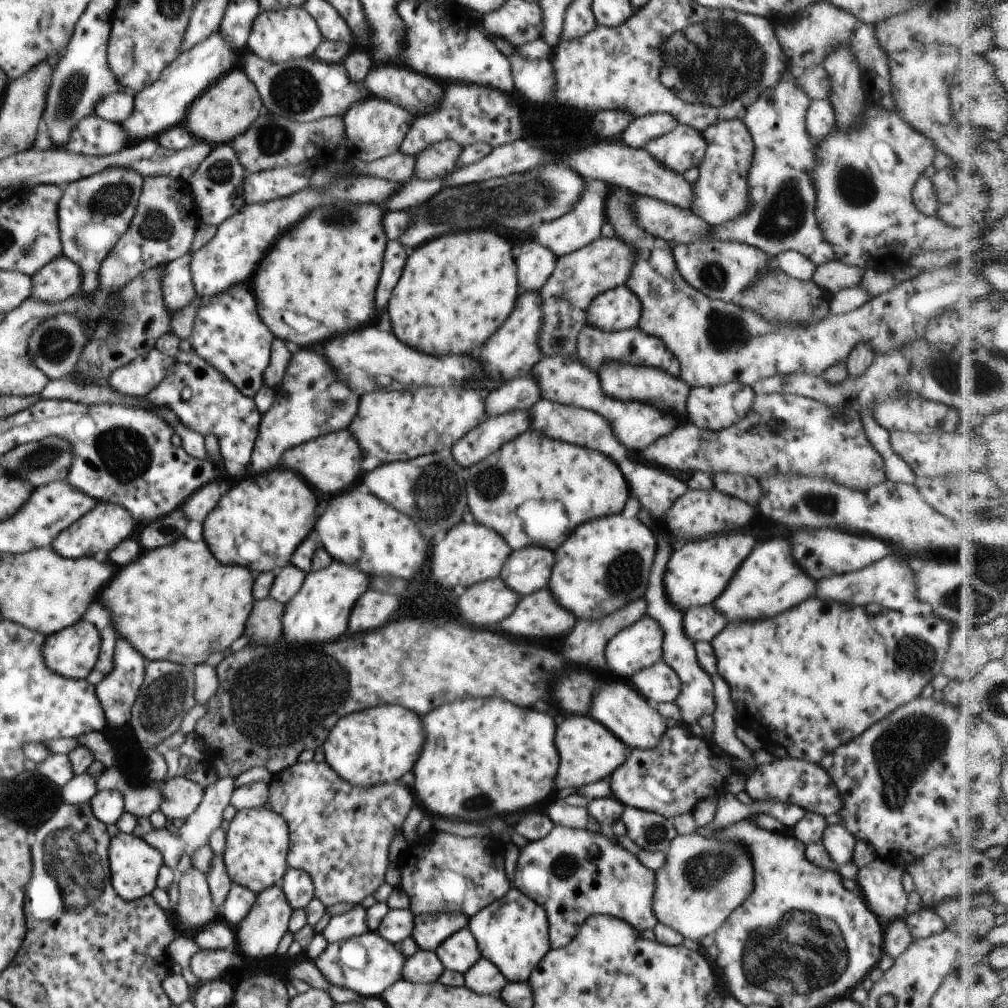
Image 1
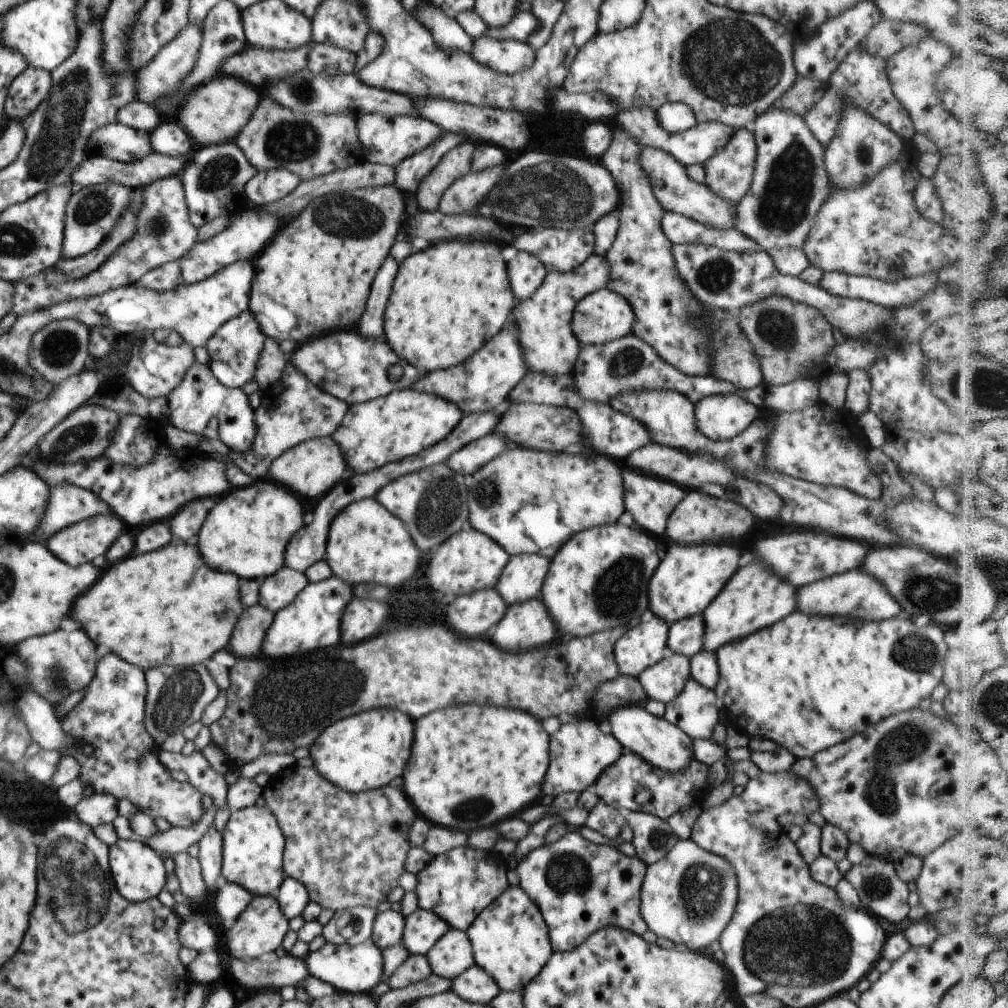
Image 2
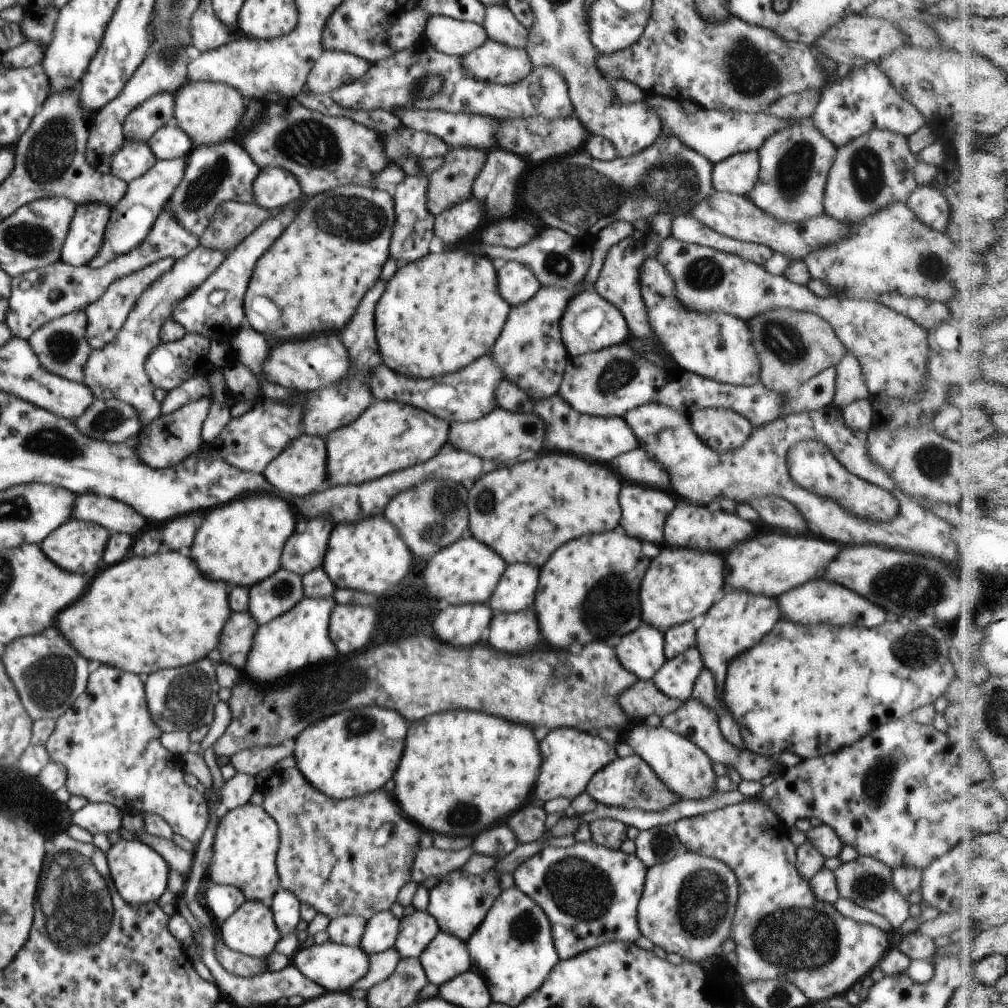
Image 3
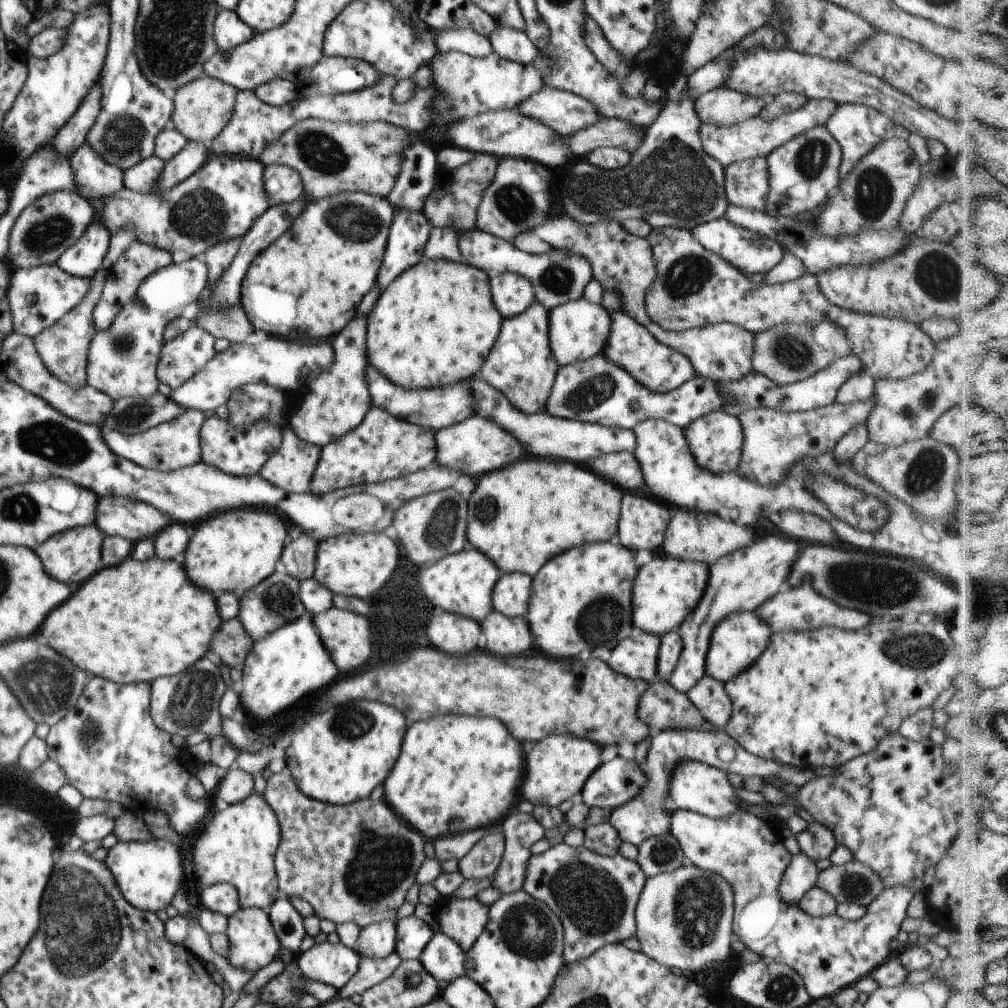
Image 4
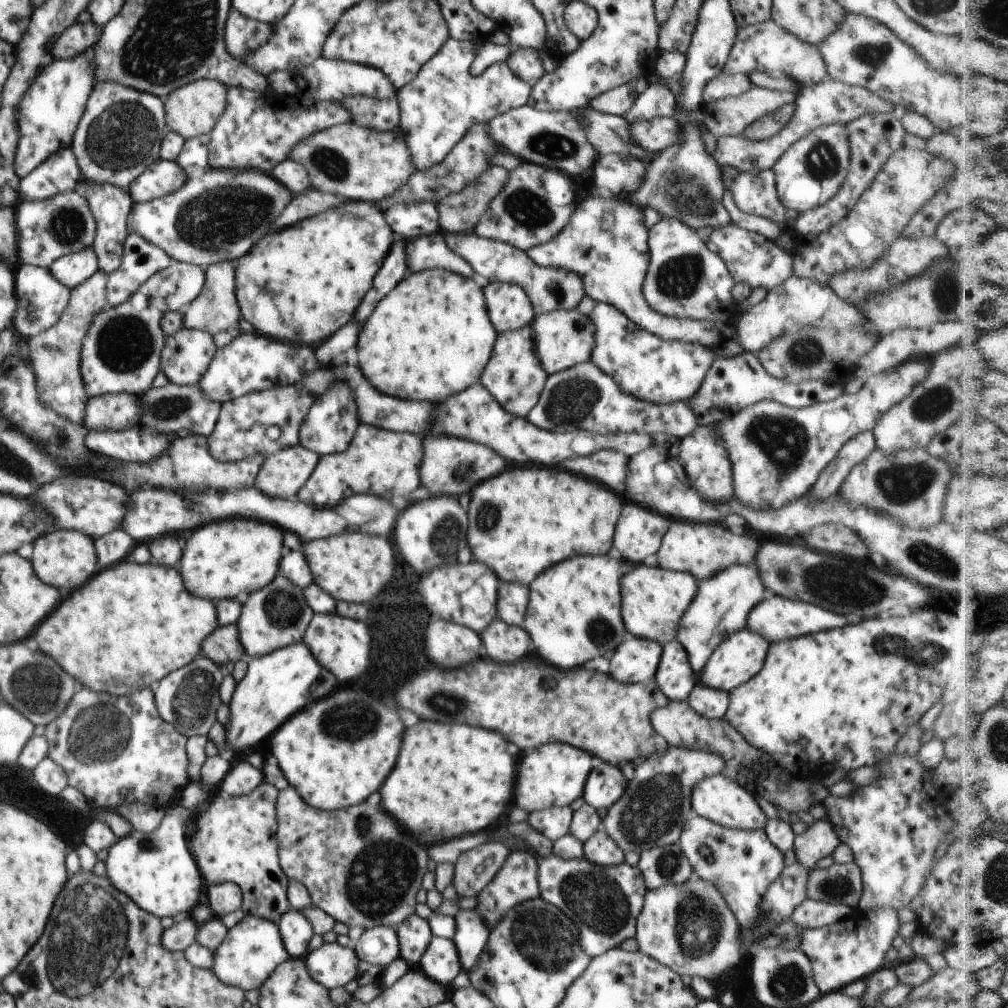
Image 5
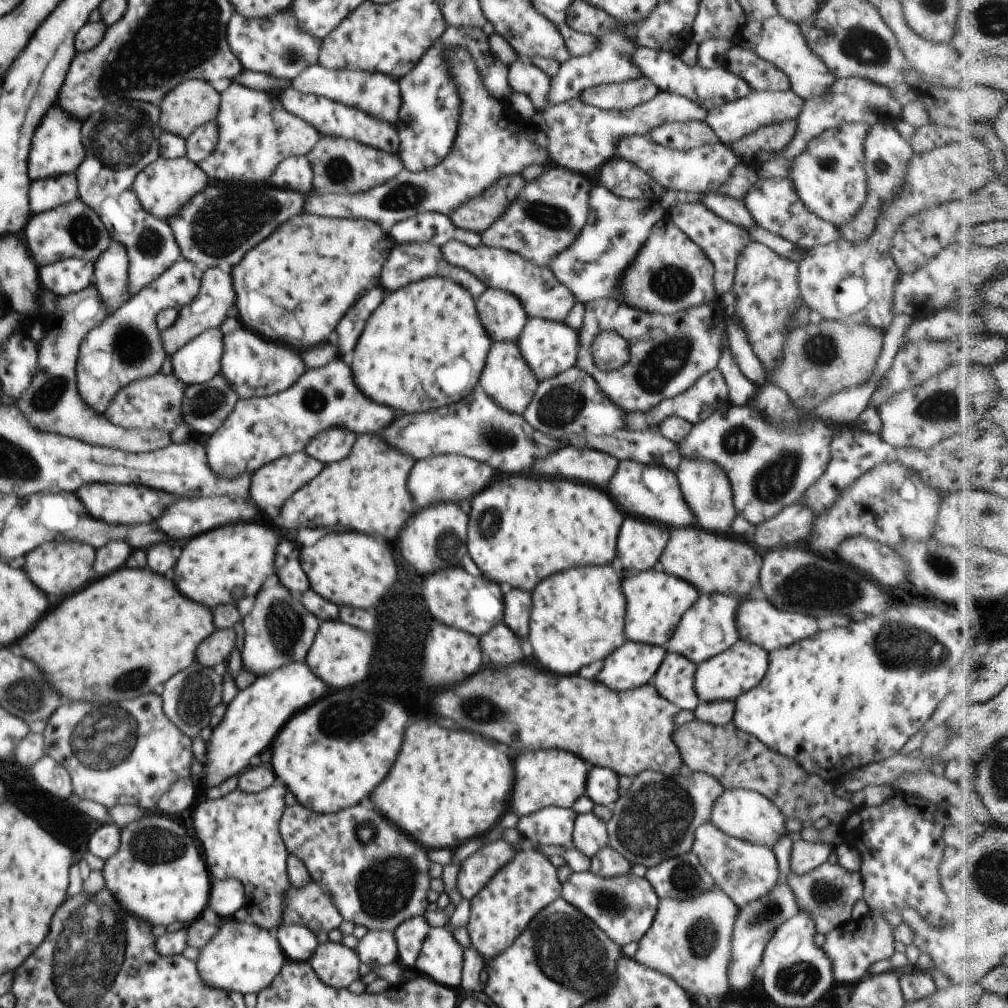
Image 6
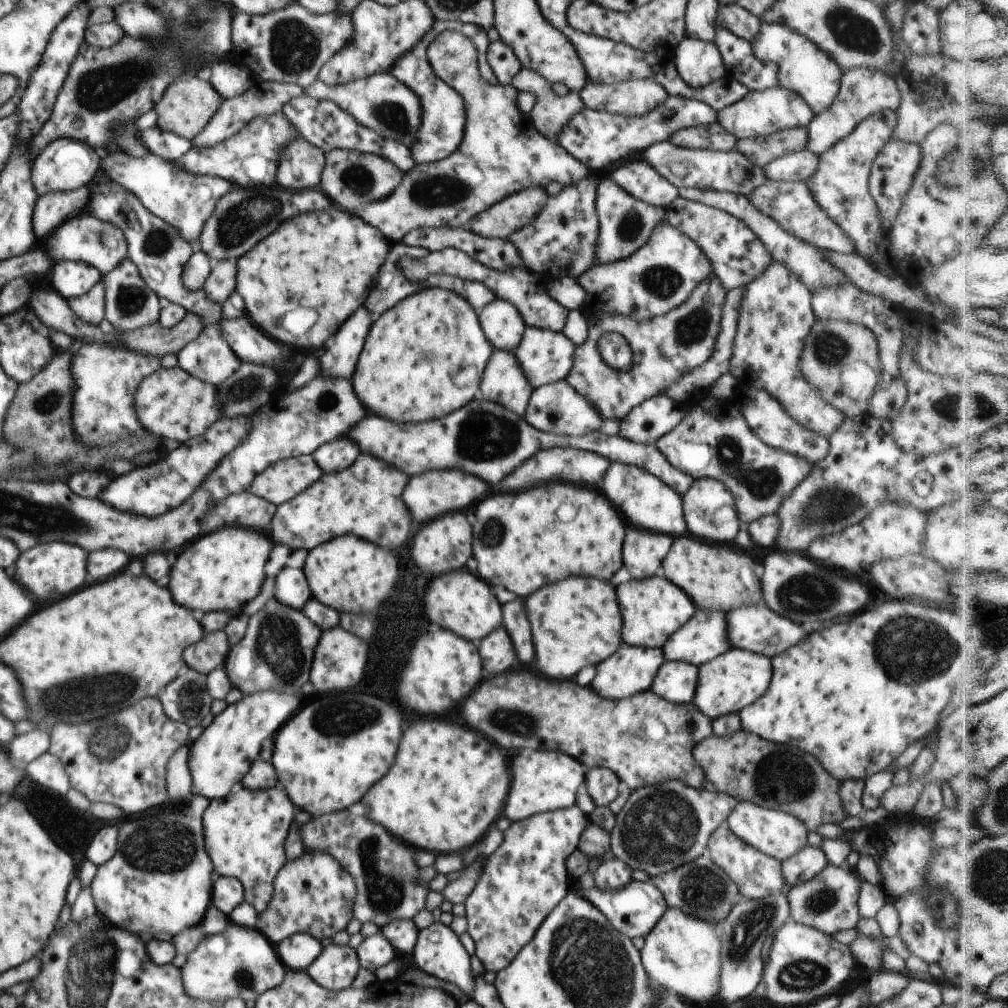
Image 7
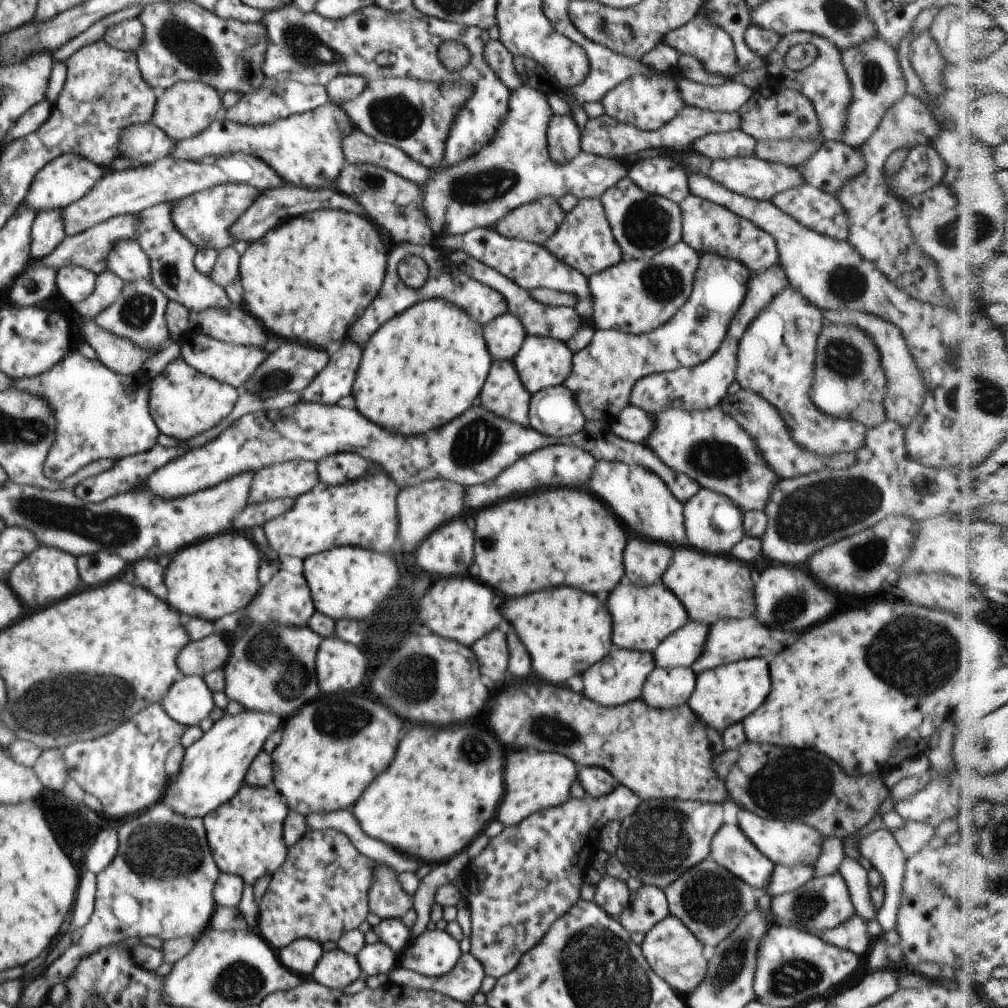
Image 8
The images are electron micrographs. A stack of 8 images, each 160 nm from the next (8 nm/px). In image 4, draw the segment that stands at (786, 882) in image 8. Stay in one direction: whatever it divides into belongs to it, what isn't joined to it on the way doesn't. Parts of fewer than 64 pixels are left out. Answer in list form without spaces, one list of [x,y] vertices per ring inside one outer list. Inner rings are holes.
[[[818,821],[808,823],[808,828],[796,835],[802,853],[814,861],[829,859],[837,847],[832,831]]]

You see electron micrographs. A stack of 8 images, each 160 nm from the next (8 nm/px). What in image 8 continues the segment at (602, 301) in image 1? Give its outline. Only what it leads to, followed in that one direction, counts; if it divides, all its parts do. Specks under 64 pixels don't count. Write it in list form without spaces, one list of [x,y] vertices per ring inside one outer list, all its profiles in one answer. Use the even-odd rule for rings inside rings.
[[[526,335],[512,363],[524,388],[532,395],[562,385],[571,373],[573,354],[567,343]]]

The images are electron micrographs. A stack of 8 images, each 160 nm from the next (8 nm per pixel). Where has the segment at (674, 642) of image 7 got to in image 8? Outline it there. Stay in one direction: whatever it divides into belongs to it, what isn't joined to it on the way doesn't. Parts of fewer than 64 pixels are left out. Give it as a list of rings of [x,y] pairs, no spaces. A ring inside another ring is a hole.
[[[689,620],[654,649],[655,666],[667,669],[691,667],[702,654],[708,629],[708,625]]]

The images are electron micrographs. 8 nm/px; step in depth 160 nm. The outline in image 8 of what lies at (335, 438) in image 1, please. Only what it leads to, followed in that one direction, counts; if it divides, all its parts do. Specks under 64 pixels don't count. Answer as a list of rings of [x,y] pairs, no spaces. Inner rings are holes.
[[[293,460],[257,470],[248,495],[248,504],[274,499],[296,498],[312,490],[320,482],[317,463]]]

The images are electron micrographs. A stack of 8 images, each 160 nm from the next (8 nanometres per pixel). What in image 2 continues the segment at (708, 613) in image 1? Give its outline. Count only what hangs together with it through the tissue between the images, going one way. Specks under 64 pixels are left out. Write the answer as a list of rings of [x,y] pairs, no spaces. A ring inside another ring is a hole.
[[[696,614],[669,626],[667,652],[688,658],[703,650],[706,622],[703,614]]]

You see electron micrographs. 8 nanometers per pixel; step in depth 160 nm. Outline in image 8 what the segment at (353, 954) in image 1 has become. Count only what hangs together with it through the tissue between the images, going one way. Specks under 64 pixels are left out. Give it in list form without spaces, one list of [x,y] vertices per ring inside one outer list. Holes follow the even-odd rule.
[[[337,948],[323,952],[311,978],[332,990],[340,991],[362,975],[357,957]]]

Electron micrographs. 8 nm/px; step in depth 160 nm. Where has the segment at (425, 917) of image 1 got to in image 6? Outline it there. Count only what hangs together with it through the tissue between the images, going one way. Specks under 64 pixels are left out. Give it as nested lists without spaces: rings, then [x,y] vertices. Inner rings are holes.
[[[424,916],[408,918],[396,927],[393,935],[397,942],[398,963],[404,968],[414,969],[429,928]]]

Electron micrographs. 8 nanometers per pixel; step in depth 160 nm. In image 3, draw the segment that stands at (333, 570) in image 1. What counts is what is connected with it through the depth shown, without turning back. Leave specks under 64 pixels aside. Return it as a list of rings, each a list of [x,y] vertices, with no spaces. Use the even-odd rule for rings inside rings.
[[[328,596],[328,598],[305,597],[285,614],[260,625],[254,633],[254,642],[252,642],[252,648],[248,654],[248,660],[246,660],[246,668],[242,675],[256,684],[270,686],[278,678],[298,672],[300,668],[304,668],[308,664],[334,660],[338,656],[338,652],[330,638],[329,626],[330,616],[336,605],[334,596]]]

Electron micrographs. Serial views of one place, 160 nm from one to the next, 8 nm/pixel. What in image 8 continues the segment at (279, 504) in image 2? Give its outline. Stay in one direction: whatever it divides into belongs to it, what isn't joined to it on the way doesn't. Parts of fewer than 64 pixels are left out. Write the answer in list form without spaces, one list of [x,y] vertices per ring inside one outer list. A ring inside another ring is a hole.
[[[234,532],[192,544],[180,550],[166,568],[166,602],[178,612],[213,623],[225,614],[246,609],[261,588],[257,577],[258,562],[264,558],[254,542]]]

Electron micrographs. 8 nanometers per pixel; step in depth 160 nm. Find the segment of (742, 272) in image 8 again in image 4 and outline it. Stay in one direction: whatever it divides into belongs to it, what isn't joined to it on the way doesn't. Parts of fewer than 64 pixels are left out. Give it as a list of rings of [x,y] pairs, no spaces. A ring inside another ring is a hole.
[[[623,310],[609,312],[612,318],[610,338],[604,348],[604,356],[612,360],[612,364],[622,366],[628,374],[632,374],[638,382],[643,383],[649,390],[655,393],[672,392],[680,386],[698,375],[692,368],[692,364],[684,354],[676,352],[664,344],[660,344],[644,326],[633,320]]]

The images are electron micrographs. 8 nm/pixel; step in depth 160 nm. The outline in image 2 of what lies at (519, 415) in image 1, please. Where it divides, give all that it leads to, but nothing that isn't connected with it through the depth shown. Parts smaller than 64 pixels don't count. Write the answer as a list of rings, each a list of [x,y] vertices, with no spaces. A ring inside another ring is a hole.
[[[486,434],[479,440],[468,442],[464,448],[454,452],[446,461],[449,468],[462,475],[474,474],[482,466],[485,466],[506,450],[508,440],[504,440],[500,434]]]

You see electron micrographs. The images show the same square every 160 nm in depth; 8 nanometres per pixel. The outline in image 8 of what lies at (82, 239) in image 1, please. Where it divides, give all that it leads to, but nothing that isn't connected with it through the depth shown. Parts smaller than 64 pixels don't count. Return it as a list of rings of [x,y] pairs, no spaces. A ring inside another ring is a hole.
[[[67,266],[58,269],[56,277],[56,294],[62,296],[70,306],[93,293],[97,274],[84,267]]]

